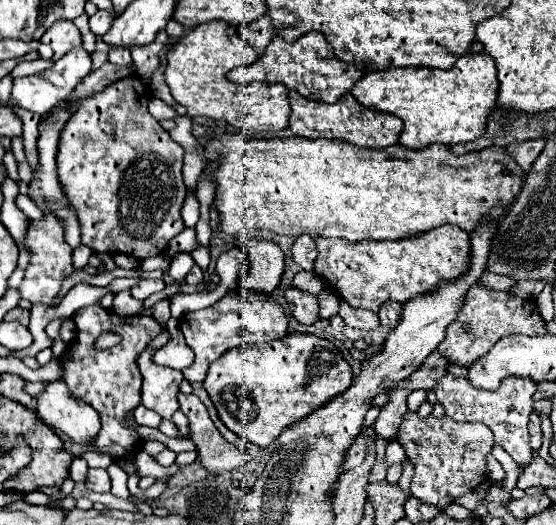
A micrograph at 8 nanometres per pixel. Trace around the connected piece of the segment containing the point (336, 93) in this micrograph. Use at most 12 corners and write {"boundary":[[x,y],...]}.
{"boundary":[[279,35],[235,83],[283,83],[333,103],[361,71],[333,55],[325,35]]}

